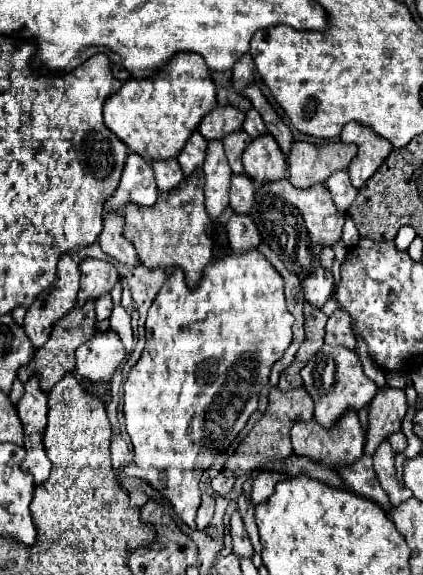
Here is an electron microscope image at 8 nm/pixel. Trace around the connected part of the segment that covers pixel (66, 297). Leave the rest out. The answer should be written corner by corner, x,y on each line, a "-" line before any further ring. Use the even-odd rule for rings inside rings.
65,254
57,264
57,278
53,286
43,294
39,294
39,298
27,310
23,322
23,330
35,350
47,342
53,324
75,308
77,292
79,292
79,264
69,254

